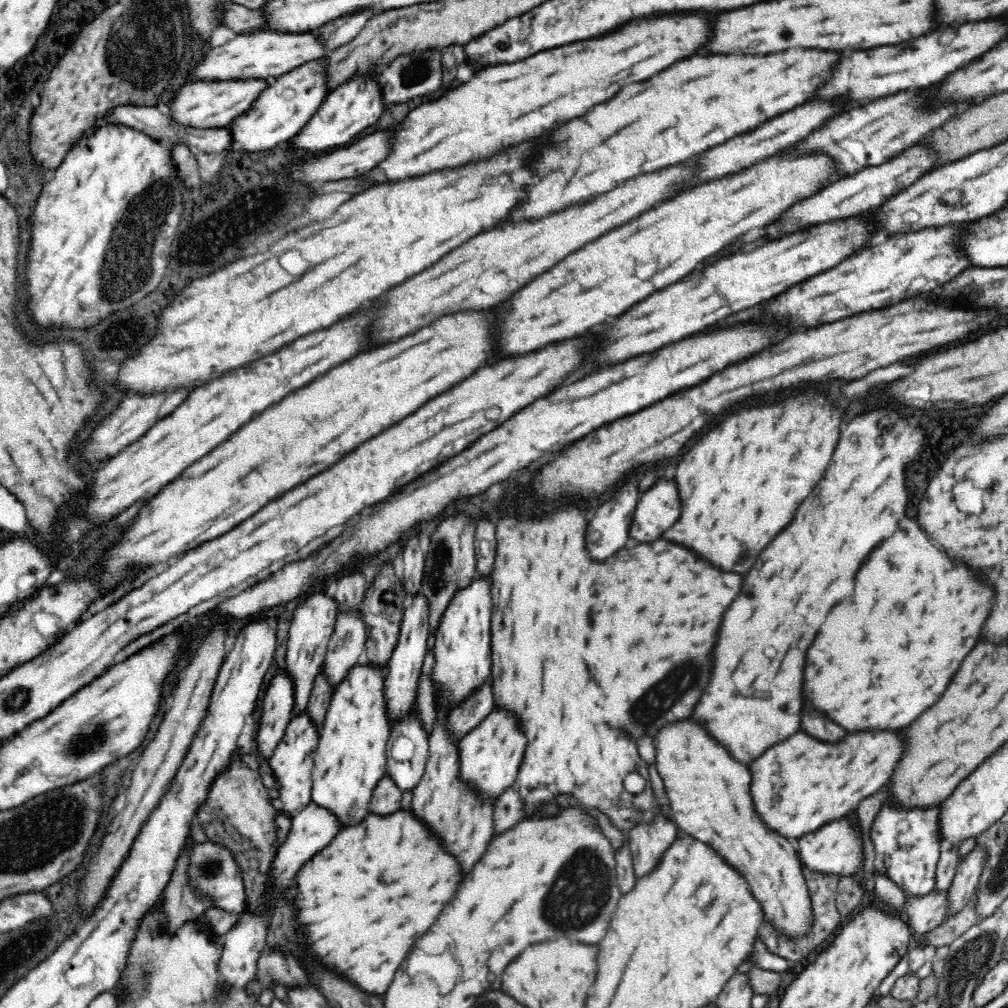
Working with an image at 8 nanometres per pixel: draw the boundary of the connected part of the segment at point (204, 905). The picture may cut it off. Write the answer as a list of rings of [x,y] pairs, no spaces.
[[[192,835],[187,838],[186,847],[177,858],[176,870],[172,874],[172,882],[170,886],[164,890],[164,898],[162,904],[158,906],[160,912],[164,912],[166,916],[166,924],[168,928],[178,928],[182,922],[188,920],[196,920],[202,912],[210,907],[210,901],[204,899],[196,899],[192,890],[188,890],[186,886],[186,866],[188,866],[189,848],[193,842]]]

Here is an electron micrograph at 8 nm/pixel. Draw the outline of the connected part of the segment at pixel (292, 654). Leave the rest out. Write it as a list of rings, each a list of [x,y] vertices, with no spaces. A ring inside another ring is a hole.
[[[314,591],[306,598],[305,602],[298,606],[292,616],[288,634],[288,648],[286,648],[286,667],[284,668],[286,675],[292,679],[292,685],[294,685],[295,704],[292,719],[306,713],[308,701],[315,685],[315,678],[322,672],[338,614],[339,606],[334,599],[329,598],[321,591]]]

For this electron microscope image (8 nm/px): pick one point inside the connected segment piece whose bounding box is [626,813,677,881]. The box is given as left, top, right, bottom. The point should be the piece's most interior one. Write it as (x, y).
(648, 843)

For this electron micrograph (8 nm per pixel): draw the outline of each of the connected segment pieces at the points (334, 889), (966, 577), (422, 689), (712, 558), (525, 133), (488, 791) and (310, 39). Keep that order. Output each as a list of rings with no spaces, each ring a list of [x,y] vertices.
[[[400,809],[386,816],[370,813],[360,826],[340,830],[324,850],[300,868],[294,886],[296,922],[310,958],[360,986],[364,993],[383,995],[414,942],[436,922],[442,908],[454,898],[460,880],[456,860],[438,846],[411,811]]]
[[[908,518],[900,520],[892,538],[878,546],[869,558],[856,576],[854,594],[830,610],[824,627],[832,632],[858,634],[859,640],[907,646],[884,646],[892,655],[892,671],[886,676],[886,682],[872,682],[872,714],[860,714],[860,726],[852,726],[852,732],[898,730],[910,726],[948,688],[962,660],[976,646],[980,630],[992,608],[992,590],[980,582],[980,574],[974,578],[972,570],[952,562],[952,558],[934,546],[920,526]]]
[[[428,651],[424,656],[424,664],[422,666],[422,673],[418,685],[418,694],[416,697],[416,709],[418,711],[418,718],[426,732],[426,735],[432,733],[436,725],[437,709],[434,704],[433,687],[429,677],[431,667],[434,662],[433,651]]]
[[[814,388],[782,402],[738,408],[704,434],[694,448],[685,452],[674,469],[671,476],[682,498],[682,514],[664,538],[694,550],[700,558],[724,572],[748,572],[758,554],[792,522],[800,502],[816,488],[814,484],[822,480],[832,460],[838,436],[840,410]]]
[[[686,14],[686,16],[664,16],[656,20],[636,20],[624,26],[622,30],[608,34],[604,38],[594,38],[590,42],[576,42],[572,46],[560,46],[556,50],[546,50],[542,54],[534,54],[524,62],[494,66],[478,72],[472,80],[448,92],[446,96],[422,104],[408,112],[402,124],[392,132],[389,138],[390,152],[373,170],[356,177],[367,182],[370,187],[395,183],[416,176],[424,176],[430,172],[446,170],[446,168],[464,168],[468,162],[478,162],[482,158],[490,158],[506,146],[516,146],[520,142],[542,136],[544,132],[558,128],[560,124],[572,120],[574,116],[586,114],[592,106],[602,104],[612,98],[620,88],[630,82],[642,82],[674,62],[694,54],[710,36],[710,14]]]
[[[493,710],[478,726],[458,742],[460,779],[480,801],[494,803],[516,780],[520,762],[526,750],[526,737],[520,731],[516,717],[505,710]]]
[[[254,31],[253,33],[236,35],[232,40],[219,47],[212,47],[210,52],[202,59],[202,62],[194,68],[190,80],[186,83],[195,83],[198,81],[268,81],[282,76],[306,62],[320,59],[327,55],[327,51],[322,47],[322,43],[308,33],[276,33],[274,31]]]

